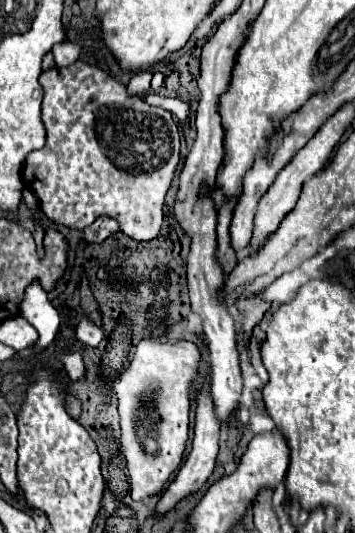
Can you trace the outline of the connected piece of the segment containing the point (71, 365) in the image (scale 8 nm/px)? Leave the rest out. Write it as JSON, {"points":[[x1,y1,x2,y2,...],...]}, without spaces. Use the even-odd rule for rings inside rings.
{"points":[[68,350,68,352,58,354,58,358,64,364,64,368,66,368,66,372,68,372,68,376,70,376,72,382,78,382,78,380,84,378,86,368,84,368,84,360,82,360,82,354,80,352]]}

